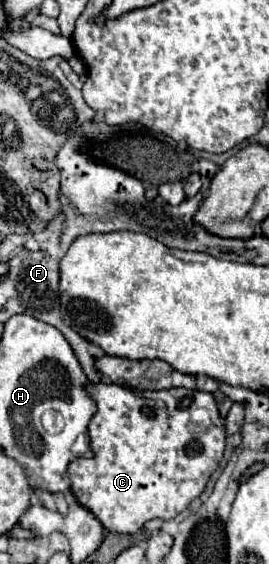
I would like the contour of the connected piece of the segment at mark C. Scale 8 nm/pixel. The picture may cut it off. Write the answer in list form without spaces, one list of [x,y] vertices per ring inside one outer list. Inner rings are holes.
[[[89,383],[89,393],[99,407],[87,429],[95,455],[69,463],[71,491],[77,501],[113,533],[135,535],[151,519],[175,519],[205,491],[211,473],[223,459],[227,433],[213,395],[189,389],[141,391],[115,383]]]

